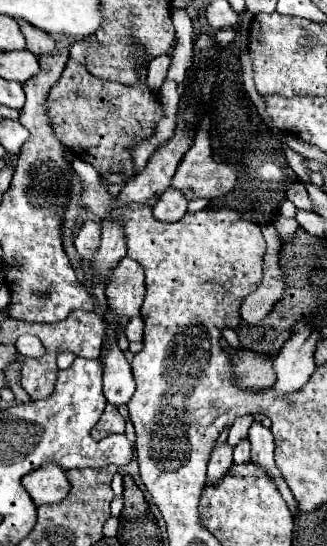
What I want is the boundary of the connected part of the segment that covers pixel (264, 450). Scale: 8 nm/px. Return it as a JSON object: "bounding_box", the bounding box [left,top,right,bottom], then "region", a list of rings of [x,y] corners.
{"bounding_box":[248,420,298,514],"region":[[[254,420],[254,424],[250,426],[250,432],[248,432],[248,440],[252,444],[252,462],[258,464],[260,468],[264,468],[270,474],[270,478],[274,480],[276,488],[280,490],[282,498],[286,500],[290,512],[298,514],[298,502],[292,496],[290,488],[286,486],[284,478],[280,476],[280,472],[274,464],[274,438],[272,438],[272,432],[268,428],[264,428],[260,422]]]}

